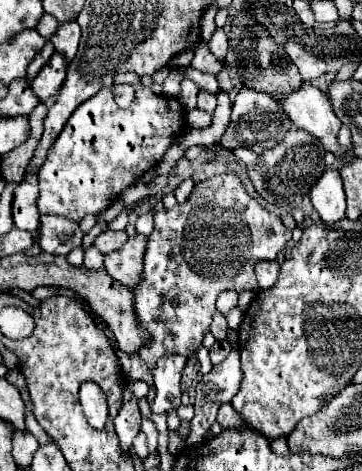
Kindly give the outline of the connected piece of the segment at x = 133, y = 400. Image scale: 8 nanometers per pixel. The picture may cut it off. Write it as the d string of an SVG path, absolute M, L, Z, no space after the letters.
M125 385L125 395L123 395L123 407L119 411L119 415L115 417L115 431L119 435L119 443L121 443L121 453L131 453L131 443L135 439L135 435L139 433L141 427L141 413L139 413L139 405L137 405L137 397L129 391L129 387Z

